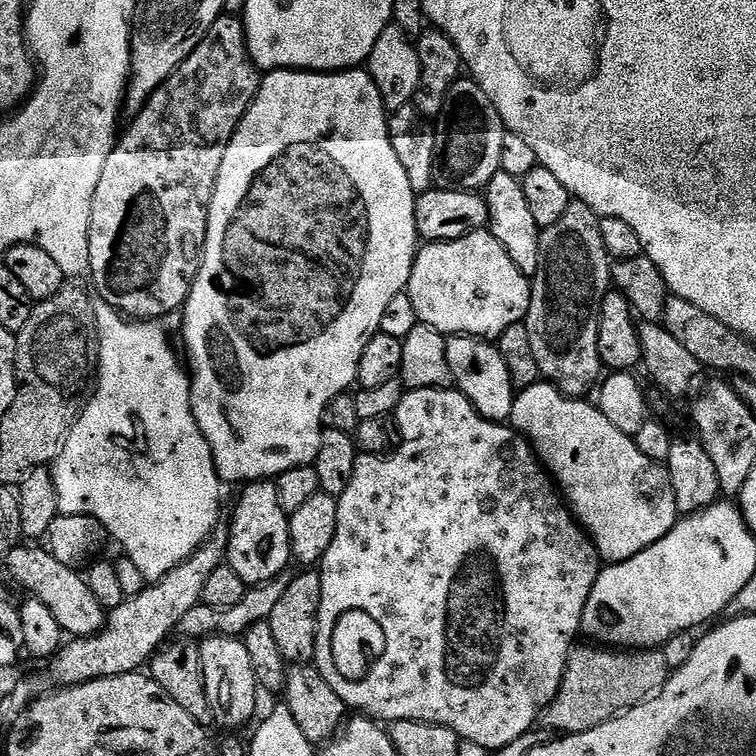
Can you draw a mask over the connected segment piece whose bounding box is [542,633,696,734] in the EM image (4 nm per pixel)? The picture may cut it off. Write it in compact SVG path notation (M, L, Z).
M689 633L675 636L662 650L617 650L612 646L600 648L577 647L568 661L568 672L551 707L542 720L549 729L560 734L585 732L602 726L629 708L644 704L655 696L669 680L673 671L689 662L696 643Z

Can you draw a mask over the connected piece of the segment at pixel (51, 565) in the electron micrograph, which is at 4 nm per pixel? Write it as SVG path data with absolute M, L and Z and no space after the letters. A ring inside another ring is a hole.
M21 546L10 554L16 559L12 572L29 588L31 595L52 611L54 618L69 637L93 636L106 623L106 612L99 600L91 593L87 581L72 569L67 568L60 559L47 550L31 552L27 546Z

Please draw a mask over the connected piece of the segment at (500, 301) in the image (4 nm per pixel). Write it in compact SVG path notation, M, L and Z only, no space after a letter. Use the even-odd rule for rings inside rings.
M468 230L460 236L457 240L451 240L451 238L445 238L439 242L433 243L428 246L428 249L424 252L424 258L420 266L421 270L424 271L420 280L424 288L422 292L423 297L427 300L428 304L432 308L432 315L435 323L440 323L439 327L448 334L463 334L465 336L471 336L473 338L485 338L484 336L496 336L499 332L504 332L507 328L512 328L528 311L532 308L532 288L528 285L528 280L524 277L524 272L519 268L518 265L512 261L512 256L508 253L510 251L509 245L505 243L503 239L496 235L495 231L492 230Z

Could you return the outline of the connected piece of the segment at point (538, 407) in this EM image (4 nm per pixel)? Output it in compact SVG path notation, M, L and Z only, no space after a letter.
M537 382L531 384L514 400L515 419L524 420L522 432L534 445L543 463L550 469L559 487L566 493L567 503L581 525L590 533L599 555L608 562L619 562L654 546L678 523L676 516L677 485L674 476L661 461L652 459L633 437L625 432L603 407L567 396L556 384Z

